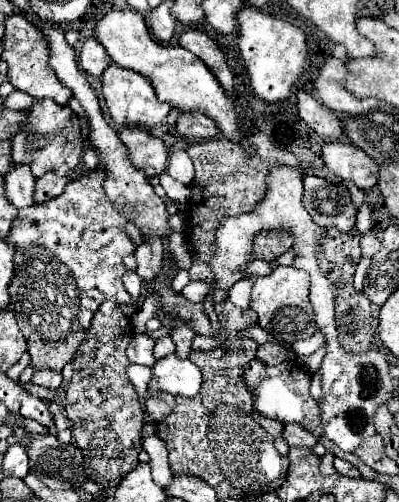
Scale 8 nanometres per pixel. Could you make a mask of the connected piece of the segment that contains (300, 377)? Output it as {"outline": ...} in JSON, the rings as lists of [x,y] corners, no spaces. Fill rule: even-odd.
{"outline":[[[252,359],[248,369],[246,369],[246,377],[244,383],[250,387],[252,395],[254,395],[254,407],[260,415],[270,417],[270,419],[278,419],[282,423],[298,423],[304,429],[310,429],[310,433],[316,435],[316,441],[322,443],[330,453],[334,453],[340,459],[350,461],[352,465],[358,465],[358,471],[362,473],[364,479],[374,479],[376,473],[366,467],[354,453],[346,453],[340,451],[338,447],[334,447],[332,441],[326,441],[324,433],[322,433],[322,425],[320,425],[320,411],[318,411],[318,403],[316,399],[310,395],[310,375],[294,361],[284,361],[276,367],[266,367],[262,365],[258,359]]]}

